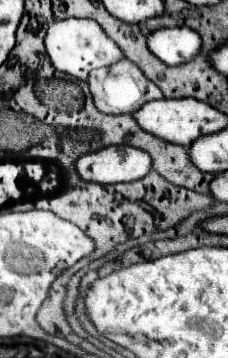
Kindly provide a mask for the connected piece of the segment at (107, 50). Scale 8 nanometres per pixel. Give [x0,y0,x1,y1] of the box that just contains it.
[43,18,123,80]

